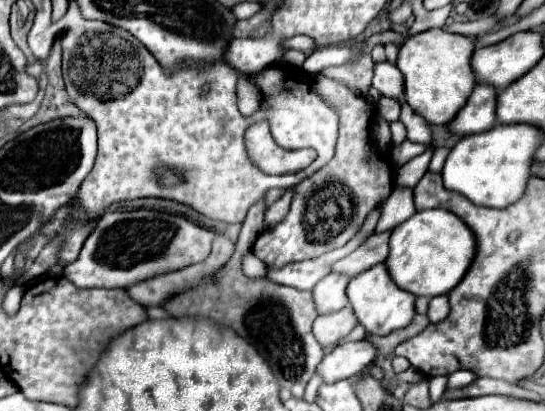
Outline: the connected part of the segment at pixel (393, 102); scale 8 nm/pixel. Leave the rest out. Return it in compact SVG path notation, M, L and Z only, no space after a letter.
M381 97L379 99L379 105L377 105L377 113L385 119L385 121L397 121L399 115L401 115L401 103L399 99L393 99L393 97Z

